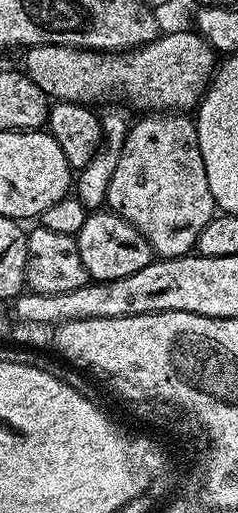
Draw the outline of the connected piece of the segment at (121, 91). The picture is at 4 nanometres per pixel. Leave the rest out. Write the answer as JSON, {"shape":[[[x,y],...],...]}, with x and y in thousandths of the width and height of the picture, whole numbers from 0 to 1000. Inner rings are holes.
{"shape":[[[807,57],[676,66],[639,84],[534,99],[374,99],[181,84],[113,94],[92,117],[97,136],[206,195],[408,205],[433,193],[492,193],[492,203],[576,209],[588,220],[803,218],[857,191],[912,129],[912,101]]]}

